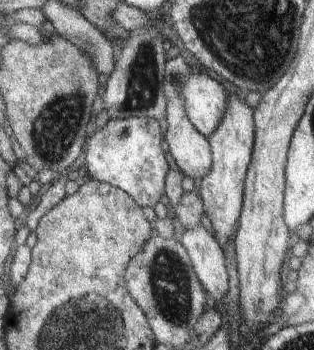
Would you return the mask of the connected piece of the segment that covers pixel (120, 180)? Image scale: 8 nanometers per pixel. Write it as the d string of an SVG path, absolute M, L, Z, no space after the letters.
M129 117L109 119L86 143L86 169L92 180L98 180L125 191L141 207L153 208L165 194L170 166L162 149L160 124L156 119Z

